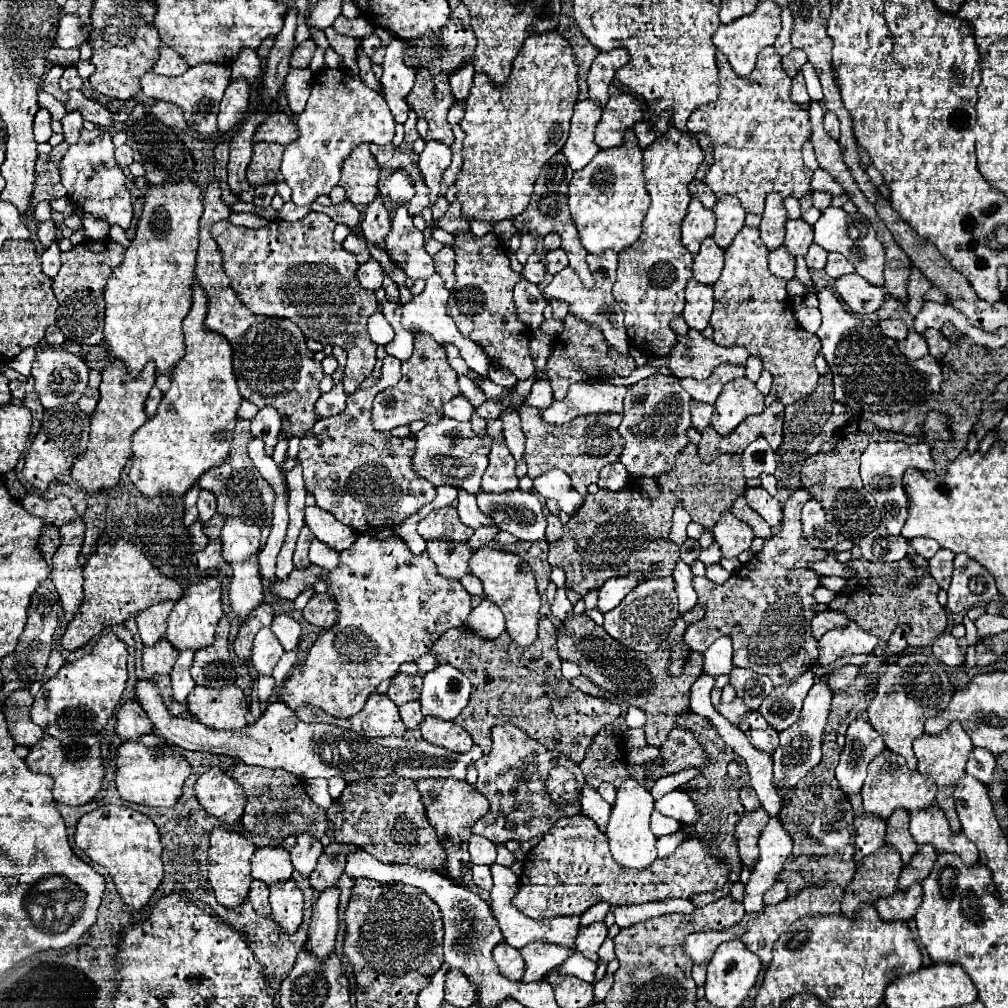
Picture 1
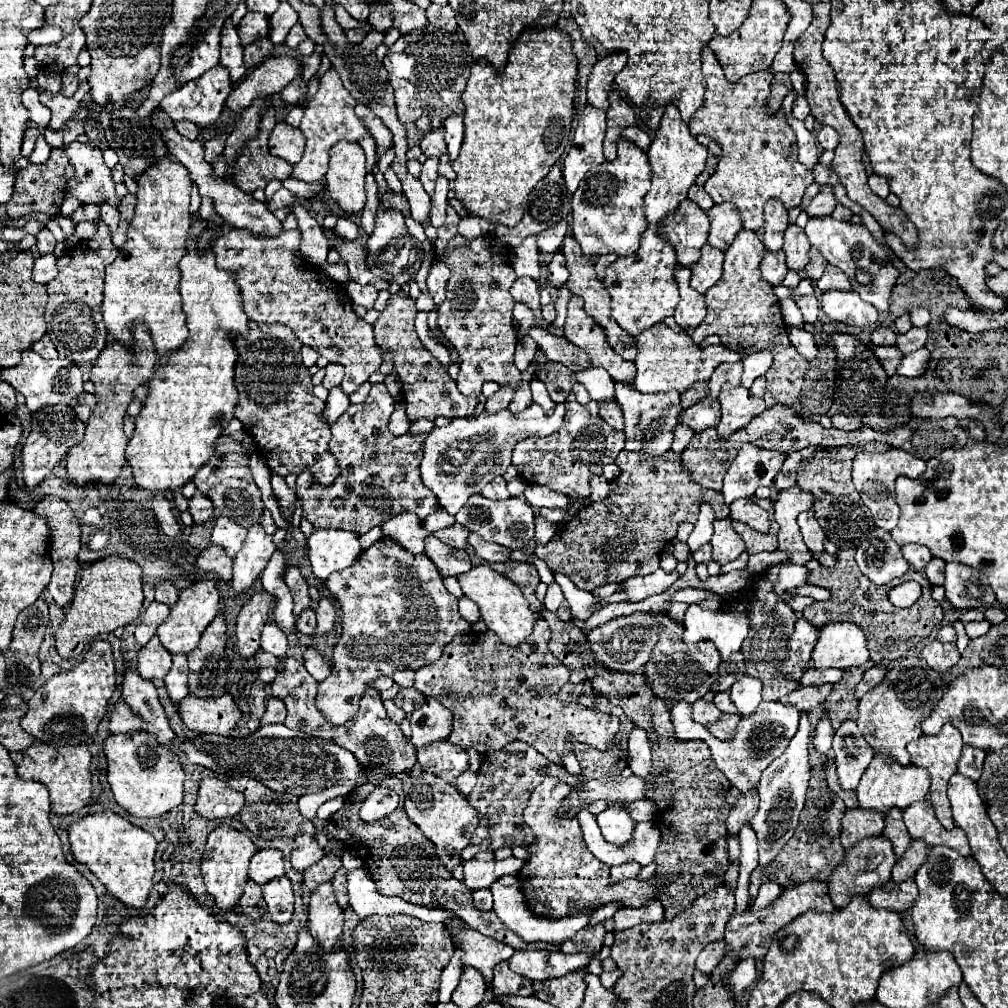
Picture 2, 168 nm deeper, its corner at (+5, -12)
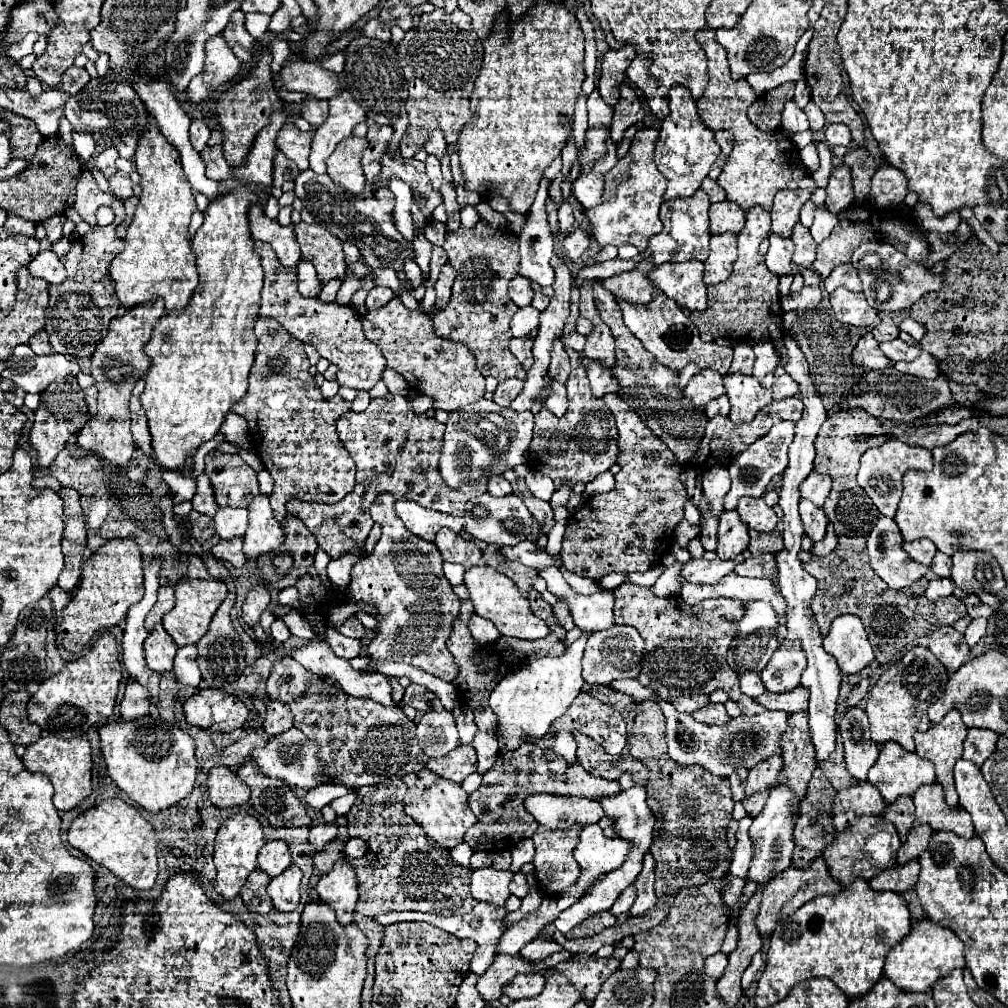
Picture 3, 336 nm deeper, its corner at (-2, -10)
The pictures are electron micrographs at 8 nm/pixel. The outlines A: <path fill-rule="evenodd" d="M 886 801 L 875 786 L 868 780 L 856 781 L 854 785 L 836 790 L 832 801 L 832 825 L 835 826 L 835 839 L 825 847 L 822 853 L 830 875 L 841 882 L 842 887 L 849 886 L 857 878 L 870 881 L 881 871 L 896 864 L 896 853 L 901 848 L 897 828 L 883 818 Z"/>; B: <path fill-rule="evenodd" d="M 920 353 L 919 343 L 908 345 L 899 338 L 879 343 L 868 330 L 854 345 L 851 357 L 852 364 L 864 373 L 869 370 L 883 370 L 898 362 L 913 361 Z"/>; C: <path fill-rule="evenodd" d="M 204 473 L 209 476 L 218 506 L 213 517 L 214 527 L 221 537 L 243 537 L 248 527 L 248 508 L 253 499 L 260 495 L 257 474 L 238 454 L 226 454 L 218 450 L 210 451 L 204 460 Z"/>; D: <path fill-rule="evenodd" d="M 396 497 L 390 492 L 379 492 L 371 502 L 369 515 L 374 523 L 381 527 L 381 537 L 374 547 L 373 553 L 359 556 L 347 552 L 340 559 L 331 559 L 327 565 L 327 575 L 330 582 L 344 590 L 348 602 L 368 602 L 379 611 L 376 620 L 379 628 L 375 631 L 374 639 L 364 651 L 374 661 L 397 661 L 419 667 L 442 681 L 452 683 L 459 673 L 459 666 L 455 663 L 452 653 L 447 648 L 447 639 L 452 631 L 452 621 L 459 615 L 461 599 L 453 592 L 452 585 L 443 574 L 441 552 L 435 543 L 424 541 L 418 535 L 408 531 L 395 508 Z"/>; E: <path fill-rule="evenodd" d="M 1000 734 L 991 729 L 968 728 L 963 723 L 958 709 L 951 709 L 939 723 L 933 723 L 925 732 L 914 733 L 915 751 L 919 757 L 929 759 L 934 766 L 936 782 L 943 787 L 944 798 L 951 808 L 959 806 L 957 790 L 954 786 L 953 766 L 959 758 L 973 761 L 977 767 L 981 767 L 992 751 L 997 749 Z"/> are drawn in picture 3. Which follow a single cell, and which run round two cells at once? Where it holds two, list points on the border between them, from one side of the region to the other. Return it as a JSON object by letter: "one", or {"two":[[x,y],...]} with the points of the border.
{"A":{"two":[[881,816],[861,815],[845,828],[836,830]]},"B":{"two":[[879,343],[879,350],[892,364]]},"C":{"two":[[218,507],[234,506],[247,508]]},"D":{"two":[[362,556],[351,569],[350,582],[345,590]]},"E":{"two":[[968,728],[961,751],[962,757]]}}

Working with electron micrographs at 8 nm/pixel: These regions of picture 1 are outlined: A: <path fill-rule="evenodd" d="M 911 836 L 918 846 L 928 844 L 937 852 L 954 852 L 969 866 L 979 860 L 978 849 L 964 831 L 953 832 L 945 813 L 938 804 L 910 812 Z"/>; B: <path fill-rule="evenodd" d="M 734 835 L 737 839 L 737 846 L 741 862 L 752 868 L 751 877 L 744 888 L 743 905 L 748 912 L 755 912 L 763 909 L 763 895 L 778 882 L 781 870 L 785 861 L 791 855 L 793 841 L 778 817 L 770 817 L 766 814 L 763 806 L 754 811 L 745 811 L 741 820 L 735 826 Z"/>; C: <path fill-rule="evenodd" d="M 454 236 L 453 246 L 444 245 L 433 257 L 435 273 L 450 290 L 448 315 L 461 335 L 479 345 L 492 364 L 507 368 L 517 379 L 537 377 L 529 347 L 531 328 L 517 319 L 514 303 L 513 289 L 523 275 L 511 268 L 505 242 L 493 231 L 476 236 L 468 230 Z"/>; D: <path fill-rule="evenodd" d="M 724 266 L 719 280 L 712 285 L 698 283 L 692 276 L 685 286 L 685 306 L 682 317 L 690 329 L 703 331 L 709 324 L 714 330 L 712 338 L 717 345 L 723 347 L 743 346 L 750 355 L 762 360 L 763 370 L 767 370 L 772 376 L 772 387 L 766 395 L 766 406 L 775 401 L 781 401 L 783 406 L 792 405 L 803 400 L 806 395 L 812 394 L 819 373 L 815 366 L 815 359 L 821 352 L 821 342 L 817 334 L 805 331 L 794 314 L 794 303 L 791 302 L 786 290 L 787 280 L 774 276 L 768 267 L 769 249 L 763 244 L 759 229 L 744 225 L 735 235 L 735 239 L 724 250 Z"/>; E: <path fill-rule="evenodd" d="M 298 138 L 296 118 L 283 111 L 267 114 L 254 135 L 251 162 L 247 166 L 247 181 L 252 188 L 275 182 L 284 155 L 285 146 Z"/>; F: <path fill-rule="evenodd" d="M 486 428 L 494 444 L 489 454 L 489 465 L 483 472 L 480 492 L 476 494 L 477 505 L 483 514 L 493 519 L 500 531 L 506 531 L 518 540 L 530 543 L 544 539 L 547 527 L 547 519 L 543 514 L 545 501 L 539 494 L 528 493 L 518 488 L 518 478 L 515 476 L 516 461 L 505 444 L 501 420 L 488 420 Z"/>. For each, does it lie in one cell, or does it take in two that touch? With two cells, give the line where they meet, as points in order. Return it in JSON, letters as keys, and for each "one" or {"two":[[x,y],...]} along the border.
{"A":"one","B":{"two":[[770,817],[760,831],[757,840],[758,854],[752,868]]},"C":{"two":[[453,246],[455,263],[452,290]]},"D":{"two":[[712,286],[713,305],[709,317],[710,323]]},"E":{"two":[[254,144],[260,141],[267,141],[280,143],[284,146]]},"F":{"two":[[517,488],[502,492],[480,490]]}}

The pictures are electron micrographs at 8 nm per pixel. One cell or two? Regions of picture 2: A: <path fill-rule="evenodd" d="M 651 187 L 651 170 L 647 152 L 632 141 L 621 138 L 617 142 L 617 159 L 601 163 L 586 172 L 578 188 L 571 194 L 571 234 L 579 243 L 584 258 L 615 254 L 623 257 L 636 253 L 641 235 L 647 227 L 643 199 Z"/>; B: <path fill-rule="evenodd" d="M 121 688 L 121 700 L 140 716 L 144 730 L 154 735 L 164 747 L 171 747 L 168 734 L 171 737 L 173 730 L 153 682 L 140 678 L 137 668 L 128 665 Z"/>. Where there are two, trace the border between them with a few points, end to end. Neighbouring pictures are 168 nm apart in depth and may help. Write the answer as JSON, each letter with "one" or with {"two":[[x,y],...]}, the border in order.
{"A":"one","B":"one"}

